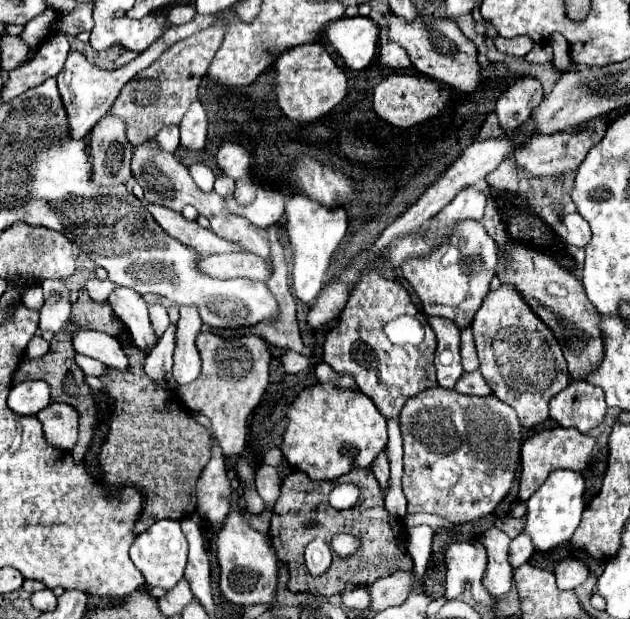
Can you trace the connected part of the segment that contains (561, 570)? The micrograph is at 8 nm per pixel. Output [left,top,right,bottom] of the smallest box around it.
[554,557,590,589]

